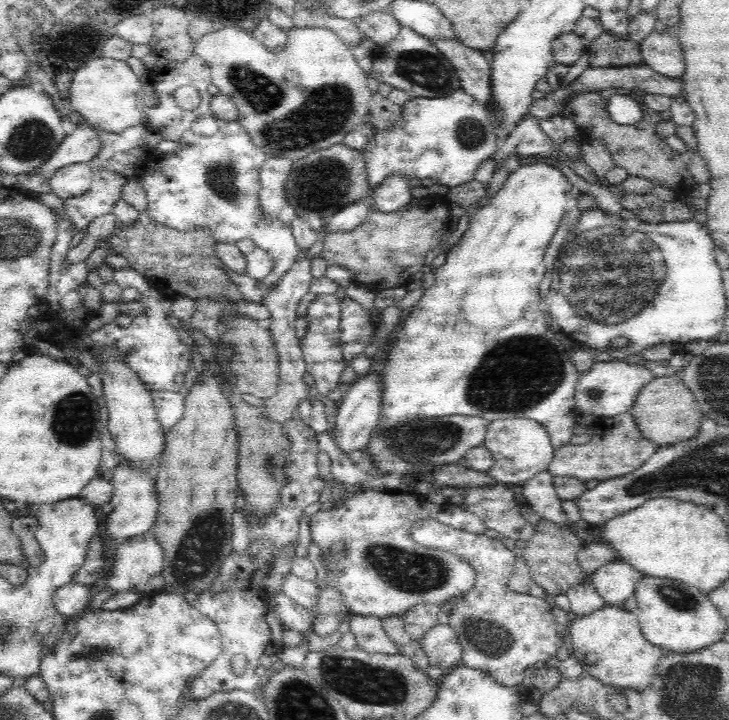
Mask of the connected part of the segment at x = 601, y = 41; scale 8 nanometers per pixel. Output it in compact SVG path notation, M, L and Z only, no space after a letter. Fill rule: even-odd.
M603 32L598 38L588 41L590 67L624 67L640 66L643 63L639 46L626 39L618 41L608 32Z

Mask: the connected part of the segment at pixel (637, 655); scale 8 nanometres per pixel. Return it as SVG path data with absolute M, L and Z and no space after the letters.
M605 605L587 616L578 616L567 625L572 640L572 655L582 665L583 672L609 685L609 688L644 690L656 674L663 649L645 639L635 612Z

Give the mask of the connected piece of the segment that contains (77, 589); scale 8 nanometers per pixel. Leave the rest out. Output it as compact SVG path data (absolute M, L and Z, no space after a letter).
M74 581L61 586L53 598L56 611L64 618L82 615L85 609L90 606L90 601L89 587Z

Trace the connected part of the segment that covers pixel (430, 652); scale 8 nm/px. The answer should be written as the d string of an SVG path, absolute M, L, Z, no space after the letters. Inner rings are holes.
M448 623L432 626L418 643L428 659L429 666L448 672L460 665L462 647Z

